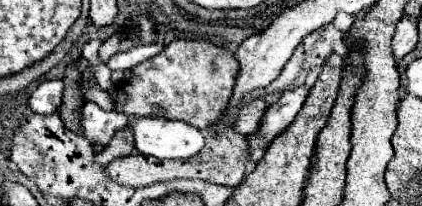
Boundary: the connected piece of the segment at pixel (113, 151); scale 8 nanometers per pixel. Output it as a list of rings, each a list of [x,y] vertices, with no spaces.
[[[122,129],[122,131],[114,133],[112,141],[104,147],[104,151],[96,155],[96,161],[100,165],[108,165],[116,157],[126,157],[126,155],[132,155],[132,153],[134,153],[134,137],[132,137],[132,131]]]

